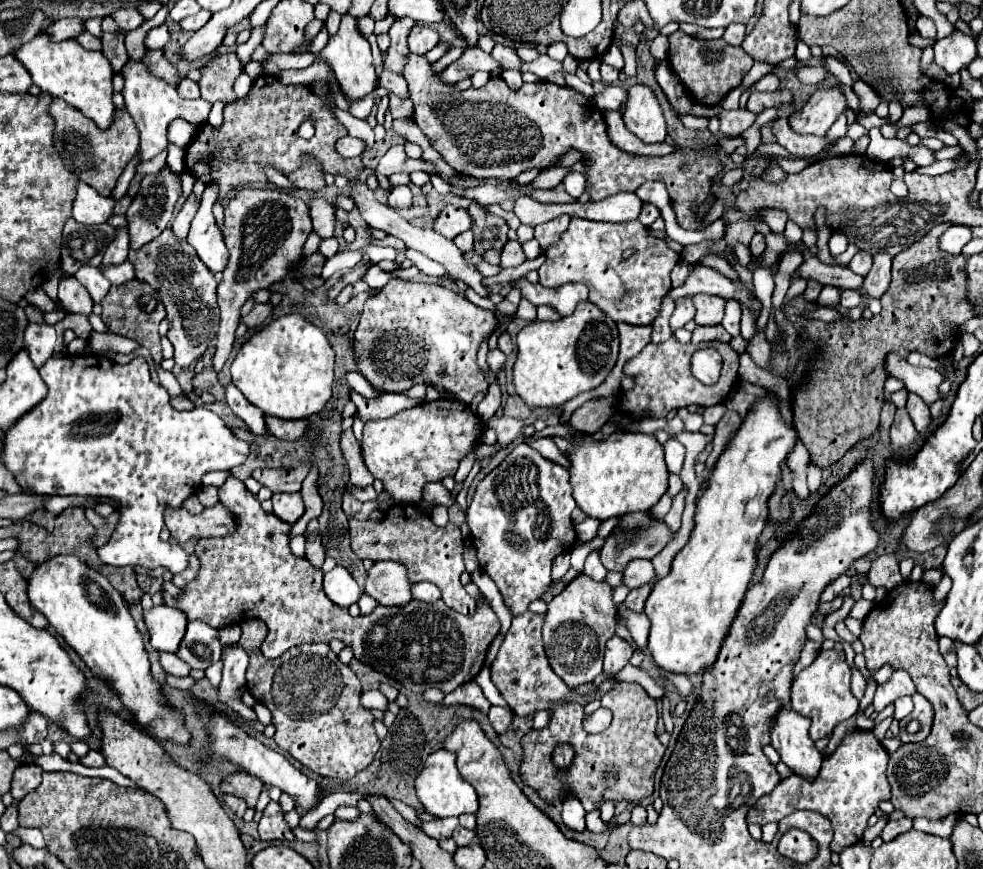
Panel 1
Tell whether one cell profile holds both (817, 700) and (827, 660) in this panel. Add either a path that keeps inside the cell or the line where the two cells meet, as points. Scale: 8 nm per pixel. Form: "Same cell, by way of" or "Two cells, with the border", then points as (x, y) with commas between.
Same cell, by way of (823, 680)

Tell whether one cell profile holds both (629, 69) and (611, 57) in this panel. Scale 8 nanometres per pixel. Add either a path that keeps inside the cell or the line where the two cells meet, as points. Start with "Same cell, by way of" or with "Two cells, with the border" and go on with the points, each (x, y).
Two cells, with the border (613, 43), (619, 46), (620, 51), (622, 51), (622, 55), (624, 56), (624, 68), (622, 69), (622, 71)

